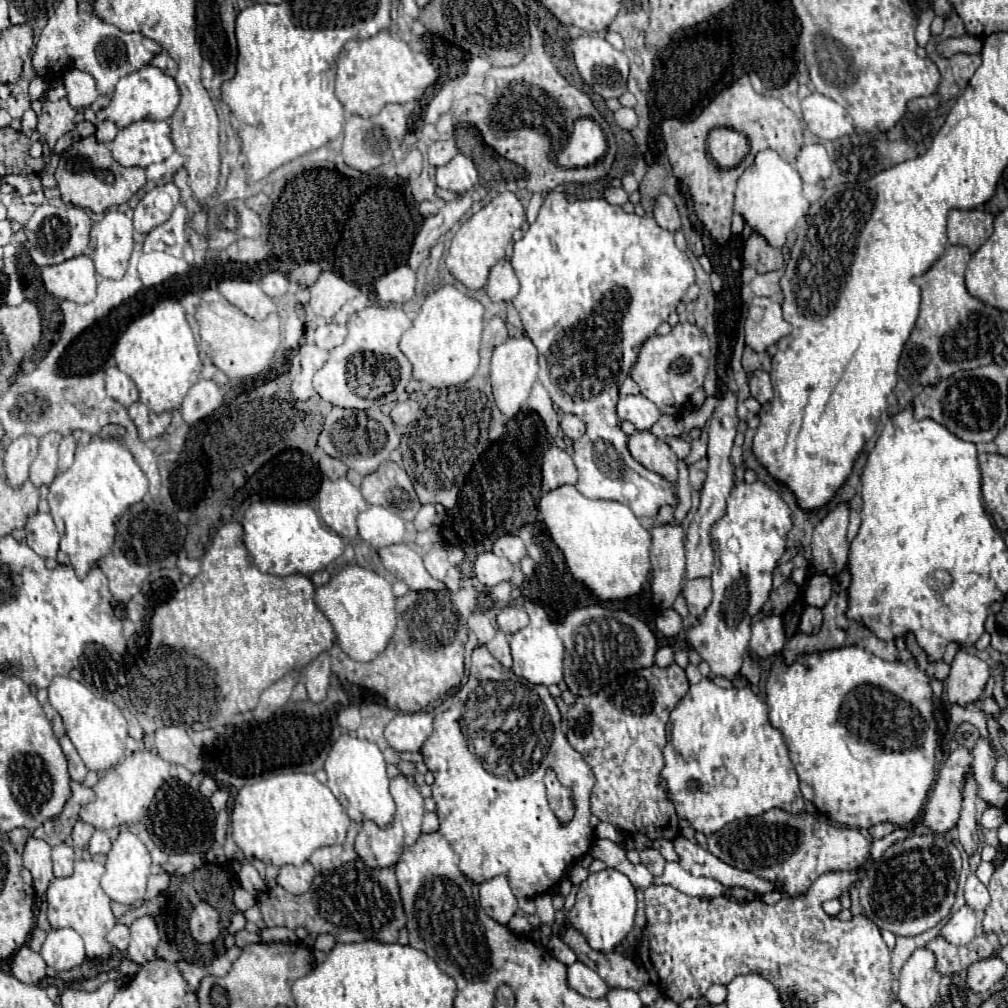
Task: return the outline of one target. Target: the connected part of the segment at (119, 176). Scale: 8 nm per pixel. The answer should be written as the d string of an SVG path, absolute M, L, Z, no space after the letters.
M95 136L79 138L73 146L59 154L59 166L55 170L55 180L61 190L61 198L67 204L89 208L95 214L105 212L111 206L125 204L139 188L145 186L143 168L125 168L111 156L107 144L97 142Z

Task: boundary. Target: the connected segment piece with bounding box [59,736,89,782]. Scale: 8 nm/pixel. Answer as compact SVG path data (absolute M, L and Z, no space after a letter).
M61 736L59 742L61 742L61 748L63 748L63 752L65 752L67 760L69 760L69 776L71 776L71 780L79 780L79 782L81 782L81 780L87 776L89 770L85 768L83 760L79 758L75 746L71 744L71 740L69 740L67 736Z

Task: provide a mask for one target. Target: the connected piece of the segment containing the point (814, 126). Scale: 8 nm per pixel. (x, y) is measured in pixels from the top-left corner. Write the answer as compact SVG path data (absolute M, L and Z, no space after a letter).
M813 92L801 102L801 108L807 128L823 140L843 138L853 132L853 120L849 112L829 96Z

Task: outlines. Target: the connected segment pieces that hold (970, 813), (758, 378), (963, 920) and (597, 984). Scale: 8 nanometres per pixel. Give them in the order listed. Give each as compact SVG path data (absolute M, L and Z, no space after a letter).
M973 774L965 776L963 782L963 806L961 816L955 826L957 838L967 854L973 854L979 844L979 830L977 830L977 816L975 816L975 798L977 798L977 786Z
M755 370L749 378L749 388L751 388L751 396L759 402L765 404L773 398L773 386L769 380L769 374L765 370Z
M963 906L945 922L945 926L941 928L941 936L953 946L969 944L975 938L975 924L977 924L975 912L969 906Z
M575 962L567 968L567 982L573 990L587 998L605 998L605 994L611 990L611 986L583 962Z

